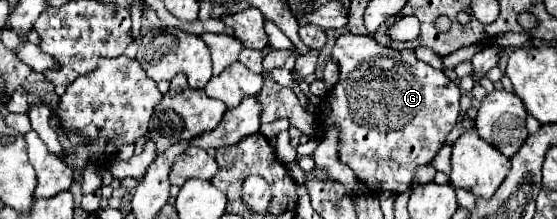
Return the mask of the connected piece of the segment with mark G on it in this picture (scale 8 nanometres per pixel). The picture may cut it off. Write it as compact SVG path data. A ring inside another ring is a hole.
M348 32L348 34L338 36L338 40L336 40L336 44L334 44L334 48L332 48L332 60L338 64L340 76L338 76L338 82L334 84L334 88L328 90L326 96L324 96L324 102L326 102L328 106L326 106L324 114L318 117L321 127L324 131L330 130L330 128L336 128L336 130L338 130L338 158L340 158L340 162L346 164L346 166L350 166L350 168L354 170L356 178L358 178L360 182L364 182L364 184L370 188L372 194L382 194L382 192L402 194L404 190L408 190L408 188L412 186L412 178L414 178L416 168L422 166L422 164L430 164L430 162L432 162L432 158L438 154L442 142L446 140L446 134L456 126L456 120L458 120L458 116L460 116L460 88L458 88L458 84L456 84L454 80L450 80L442 70L436 70L436 68L428 66L426 62L418 60L418 58L414 56L414 50L394 50L394 48L382 46L382 44L378 44L378 42L374 40L372 34L356 36L356 34L350 34L350 32ZM378 72L382 72L382 74L384 74L384 72L394 72L394 76L384 76L384 78L392 78L392 84L380 84L380 86L378 86L378 82L376 82L376 74L378 74Z

